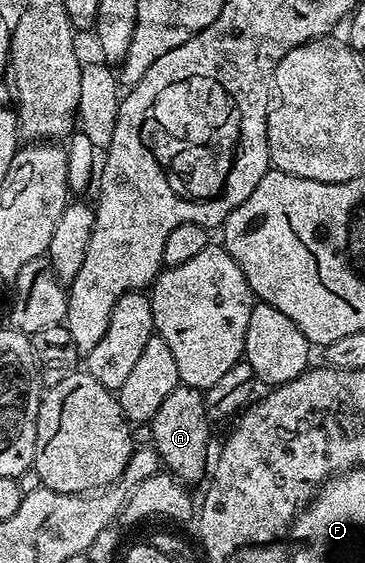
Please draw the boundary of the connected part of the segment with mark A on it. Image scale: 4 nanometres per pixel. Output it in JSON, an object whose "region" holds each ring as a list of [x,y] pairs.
{"region":[[[182,385],[175,387],[173,393],[165,397],[161,409],[157,409],[157,413],[151,418],[149,424],[152,439],[150,442],[155,452],[158,453],[162,466],[176,479],[187,485],[197,482],[203,474],[206,476],[209,471],[207,442],[211,439],[213,427],[207,417],[203,396],[204,392],[198,391],[196,387]]]}

